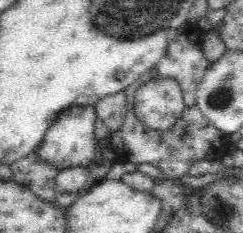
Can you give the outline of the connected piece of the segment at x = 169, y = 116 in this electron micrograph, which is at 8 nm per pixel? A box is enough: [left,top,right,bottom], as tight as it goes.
[134,78,183,131]

